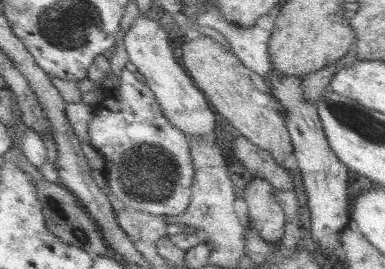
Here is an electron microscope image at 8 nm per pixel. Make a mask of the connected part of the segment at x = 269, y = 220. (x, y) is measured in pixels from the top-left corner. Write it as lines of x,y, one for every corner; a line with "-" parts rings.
254,178
245,190
243,199
248,205
251,225
262,239
279,242
284,237
288,220
278,203
276,189
262,178

